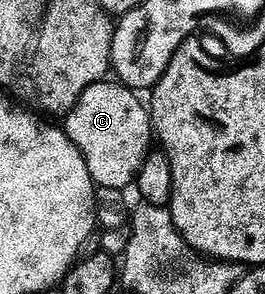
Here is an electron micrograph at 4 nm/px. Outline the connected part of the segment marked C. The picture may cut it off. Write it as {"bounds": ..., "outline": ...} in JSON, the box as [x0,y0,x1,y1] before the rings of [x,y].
{"bounds":[61,81,153,188],"outline":[[[100,81],[89,85],[77,97],[61,126],[69,141],[85,157],[91,179],[100,187],[126,188],[134,180],[153,143],[151,116],[132,88],[118,81]]]}

